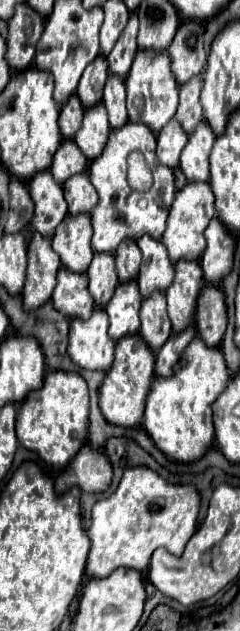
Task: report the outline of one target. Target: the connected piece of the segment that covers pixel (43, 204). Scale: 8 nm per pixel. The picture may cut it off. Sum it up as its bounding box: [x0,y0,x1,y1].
[28,170,68,236]

